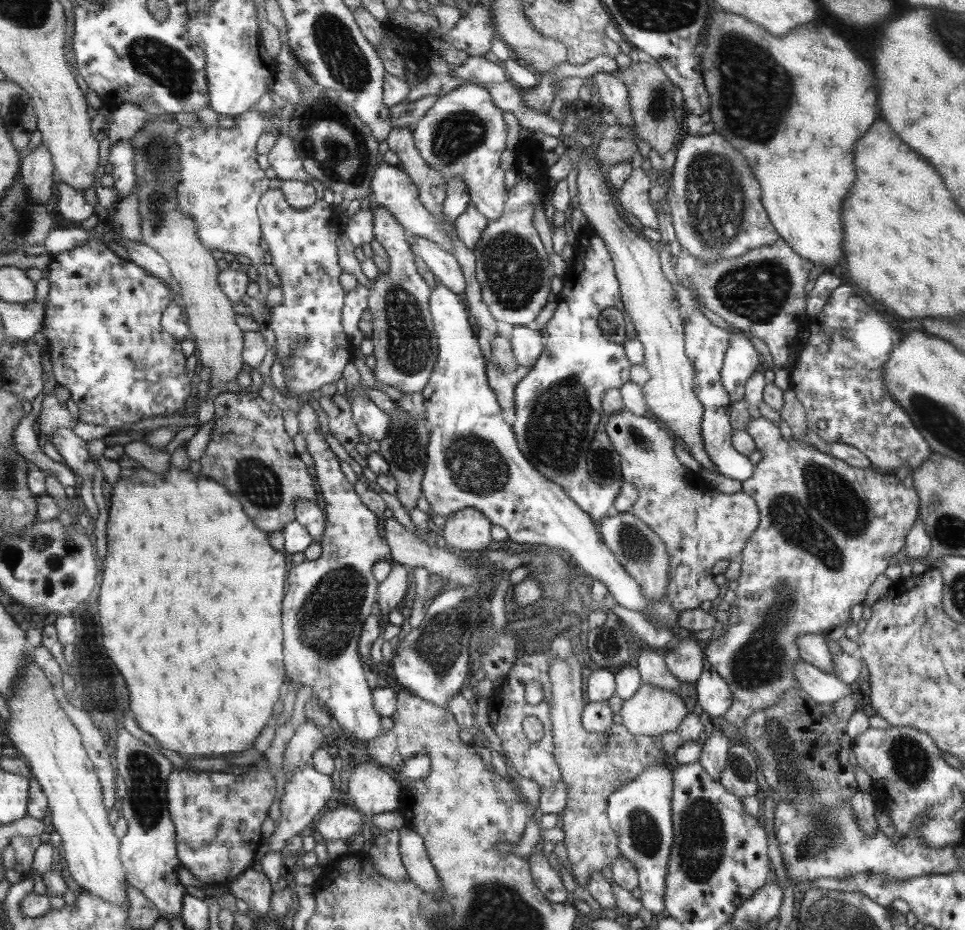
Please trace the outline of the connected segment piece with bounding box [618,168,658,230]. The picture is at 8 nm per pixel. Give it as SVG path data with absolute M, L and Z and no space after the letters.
M632 169L620 193L620 206L625 213L634 214L646 228L658 228L658 214L650 204L650 177L642 169Z

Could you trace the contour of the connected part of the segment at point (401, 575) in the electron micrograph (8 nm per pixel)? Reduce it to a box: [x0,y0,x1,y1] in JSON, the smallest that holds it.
[377,561,411,628]

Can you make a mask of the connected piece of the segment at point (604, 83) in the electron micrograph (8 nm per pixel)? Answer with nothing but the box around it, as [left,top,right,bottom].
[592,72,635,128]

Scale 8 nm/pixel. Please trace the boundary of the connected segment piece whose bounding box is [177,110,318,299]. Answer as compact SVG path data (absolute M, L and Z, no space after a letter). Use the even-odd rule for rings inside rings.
M247 111L240 116L231 119L230 122L223 122L218 125L208 125L200 121L190 126L183 126L180 129L177 141L180 146L184 146L182 150L182 159L180 163L183 168L180 169L180 186L179 186L179 206L180 210L184 210L184 214L188 214L190 218L196 220L197 234L200 243L209 250L222 250L223 253L233 255L242 255L248 257L252 263L250 264L254 270L258 270L260 275L258 284L260 285L260 296L266 299L268 295L268 280L263 278L266 272L266 264L264 264L264 252L260 248L260 223L256 214L256 204L260 200L260 196L270 191L270 188L280 189L284 196L292 203L296 210L304 210L310 208L316 202L317 189L311 182L303 182L299 180L287 181L283 179L268 179L264 170L258 166L256 162L256 142L260 138L260 134L264 134L266 122L270 120L270 116L259 111Z

